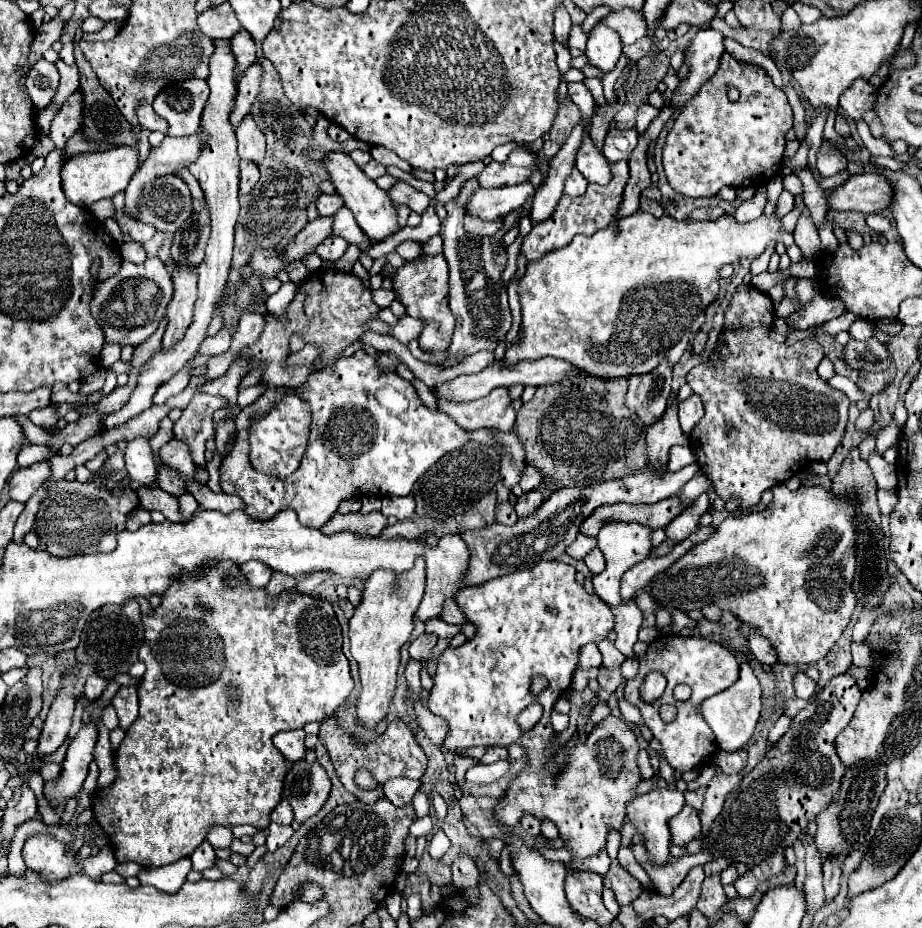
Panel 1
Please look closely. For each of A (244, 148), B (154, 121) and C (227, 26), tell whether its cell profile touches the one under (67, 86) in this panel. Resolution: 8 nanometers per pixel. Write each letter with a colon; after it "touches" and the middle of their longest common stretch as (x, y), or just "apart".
A: apart
B: apart
C: apart

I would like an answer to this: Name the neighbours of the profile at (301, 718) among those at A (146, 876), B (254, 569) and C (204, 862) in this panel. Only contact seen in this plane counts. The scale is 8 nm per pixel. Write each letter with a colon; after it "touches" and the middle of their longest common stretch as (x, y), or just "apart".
A: touches (167, 863)
B: touches (247, 581)
C: touches (196, 847)

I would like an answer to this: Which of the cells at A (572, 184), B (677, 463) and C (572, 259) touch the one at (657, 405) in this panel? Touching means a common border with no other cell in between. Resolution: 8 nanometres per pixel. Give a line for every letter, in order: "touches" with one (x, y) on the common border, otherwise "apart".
A: apart
B: apart
C: touches (653, 369)

